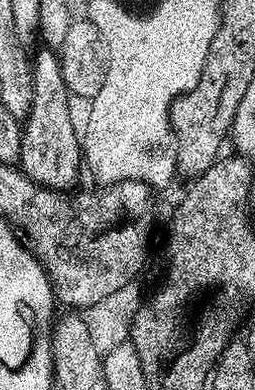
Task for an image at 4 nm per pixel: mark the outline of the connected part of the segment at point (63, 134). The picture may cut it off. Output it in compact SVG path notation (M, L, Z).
M42 49L38 56L33 56L32 72L31 111L21 128L20 170L40 186L66 193L71 190L69 187L77 185L78 170L82 171L84 167L80 135L74 132L74 119L70 116L72 95L65 87L59 56L53 50Z

